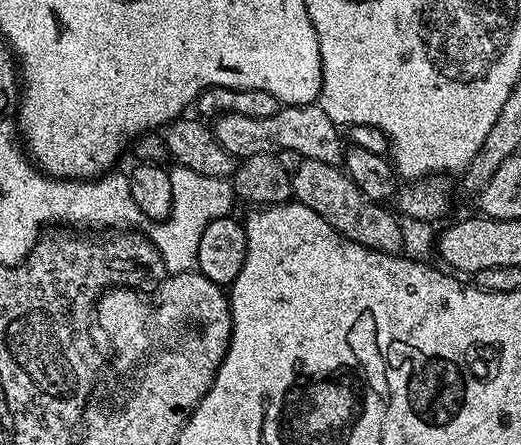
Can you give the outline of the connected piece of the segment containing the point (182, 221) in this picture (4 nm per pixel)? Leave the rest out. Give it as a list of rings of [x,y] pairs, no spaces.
[[[180,167],[169,169],[171,175],[171,211],[163,221],[158,221],[148,230],[147,236],[165,264],[166,274],[187,273],[197,269],[199,255],[199,239],[203,239],[203,231],[207,231],[207,223],[220,217],[228,217],[234,212],[235,194],[232,180],[211,175],[199,175],[199,171],[191,171]]]

